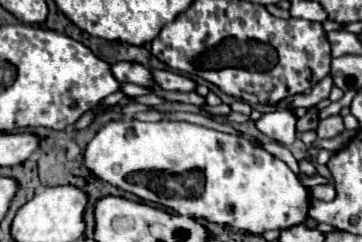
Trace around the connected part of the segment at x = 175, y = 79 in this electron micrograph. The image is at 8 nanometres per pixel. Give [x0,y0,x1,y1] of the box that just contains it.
[153,69,197,93]

